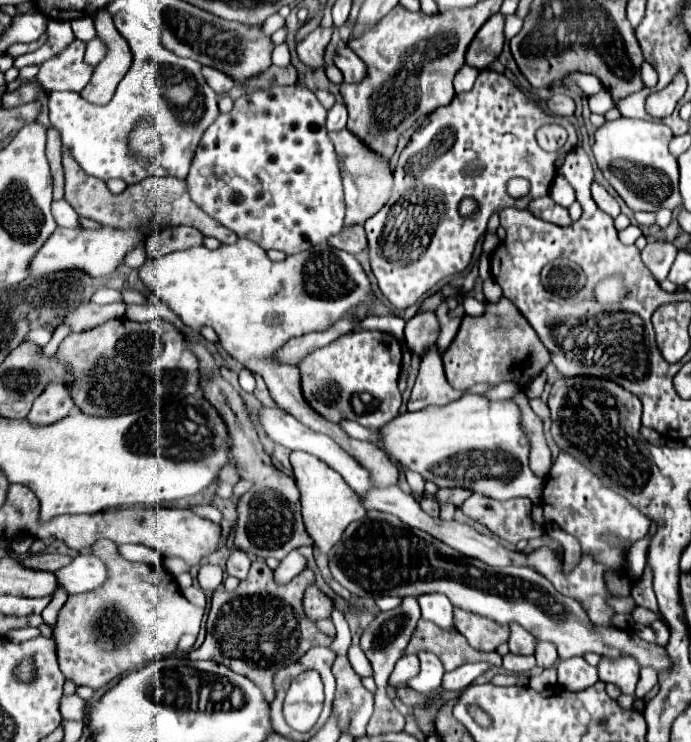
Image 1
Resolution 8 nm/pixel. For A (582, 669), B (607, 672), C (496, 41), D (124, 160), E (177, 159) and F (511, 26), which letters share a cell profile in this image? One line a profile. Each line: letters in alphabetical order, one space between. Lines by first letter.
A
B
C
D E
F

